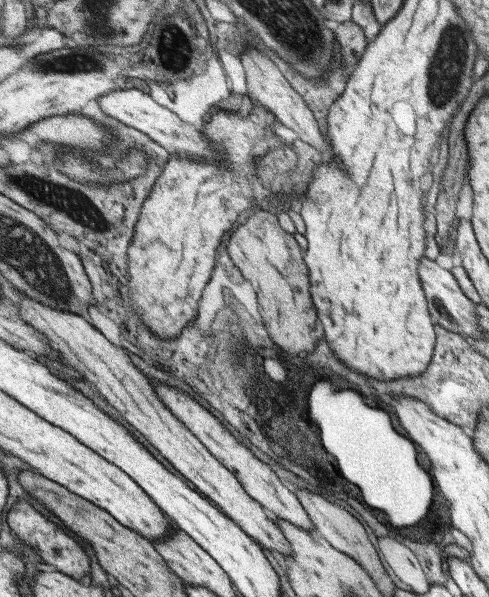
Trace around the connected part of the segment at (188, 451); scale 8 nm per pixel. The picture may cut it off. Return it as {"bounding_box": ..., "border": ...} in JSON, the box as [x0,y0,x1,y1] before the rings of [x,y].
{"bounding_box":[21,292,292,556],"border":[[[22,292],[21,314],[31,326],[41,331],[50,345],[61,352],[69,366],[83,373],[84,379],[93,385],[126,422],[138,430],[158,452],[185,478],[197,485],[201,494],[215,503],[221,512],[235,523],[245,535],[253,538],[267,550],[276,550],[285,556],[292,554],[292,547],[284,538],[279,526],[264,508],[252,499],[240,485],[236,475],[225,467],[212,453],[207,452],[196,434],[169,410],[155,387],[145,374],[131,362],[129,354],[109,342],[93,324],[73,312],[55,310],[45,303],[31,299]]]}

